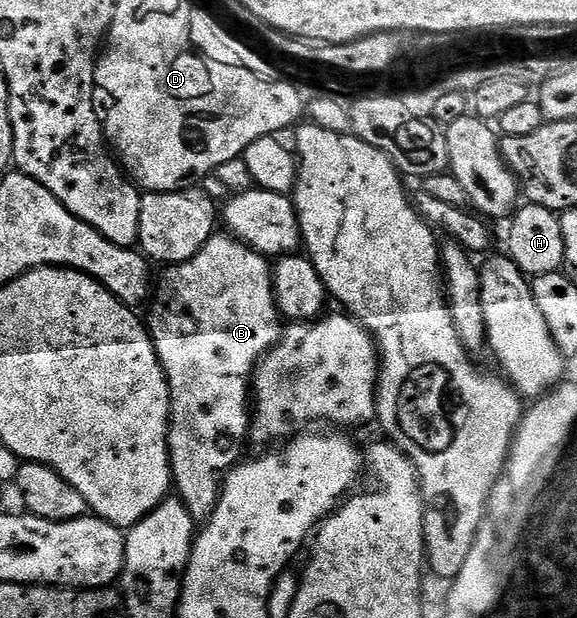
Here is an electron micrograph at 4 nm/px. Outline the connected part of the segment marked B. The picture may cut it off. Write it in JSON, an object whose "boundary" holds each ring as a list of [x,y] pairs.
{"boundary":[[[217,232],[213,234],[212,239],[208,241],[208,243],[197,252],[196,255],[193,256],[190,260],[186,260],[185,262],[181,262],[179,264],[173,265],[171,268],[165,269],[168,270],[164,274],[164,279],[160,282],[160,291],[156,294],[156,303],[152,306],[152,311],[149,312],[148,318],[146,314],[146,325],[148,327],[148,333],[152,335],[152,343],[154,344],[154,348],[156,349],[156,355],[158,356],[158,360],[160,361],[160,366],[164,370],[164,376],[168,380],[168,391],[170,392],[170,400],[172,401],[172,417],[168,424],[168,458],[172,461],[172,480],[174,483],[175,493],[178,495],[181,502],[183,502],[185,508],[190,512],[190,516],[192,517],[192,521],[197,524],[203,524],[207,522],[208,517],[212,515],[214,512],[214,508],[218,504],[218,500],[220,499],[220,487],[222,485],[222,476],[227,474],[229,470],[232,469],[233,466],[237,465],[241,461],[242,455],[240,453],[244,450],[244,441],[248,438],[248,414],[250,418],[250,379],[254,373],[254,367],[257,362],[260,361],[261,358],[264,357],[265,354],[268,353],[269,350],[272,349],[273,346],[276,345],[277,342],[280,341],[280,335],[282,333],[282,325],[280,326],[280,322],[282,323],[282,315],[276,305],[276,288],[274,285],[274,270],[270,265],[268,266],[269,259],[265,257],[265,255],[260,254],[257,250],[252,250],[248,247],[245,242],[241,242],[238,238],[233,238],[231,234],[227,232]]]}

